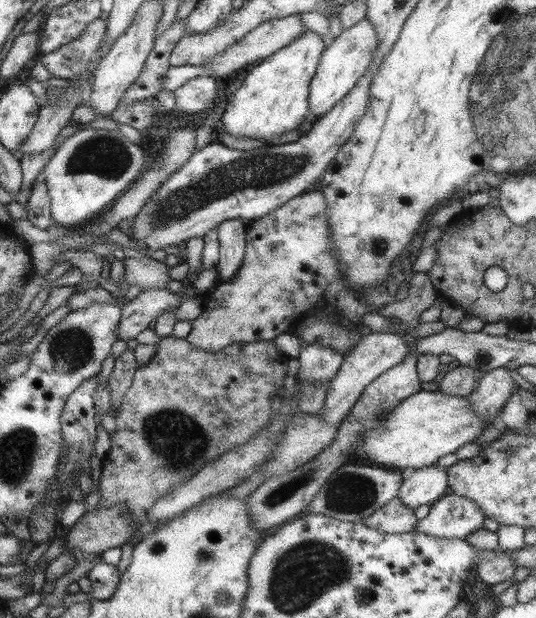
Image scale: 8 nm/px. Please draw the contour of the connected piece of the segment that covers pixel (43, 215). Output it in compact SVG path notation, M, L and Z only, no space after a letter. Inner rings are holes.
M45 181L34 182L30 189L27 206L27 219L40 229L48 229L55 225L51 212L51 197Z

